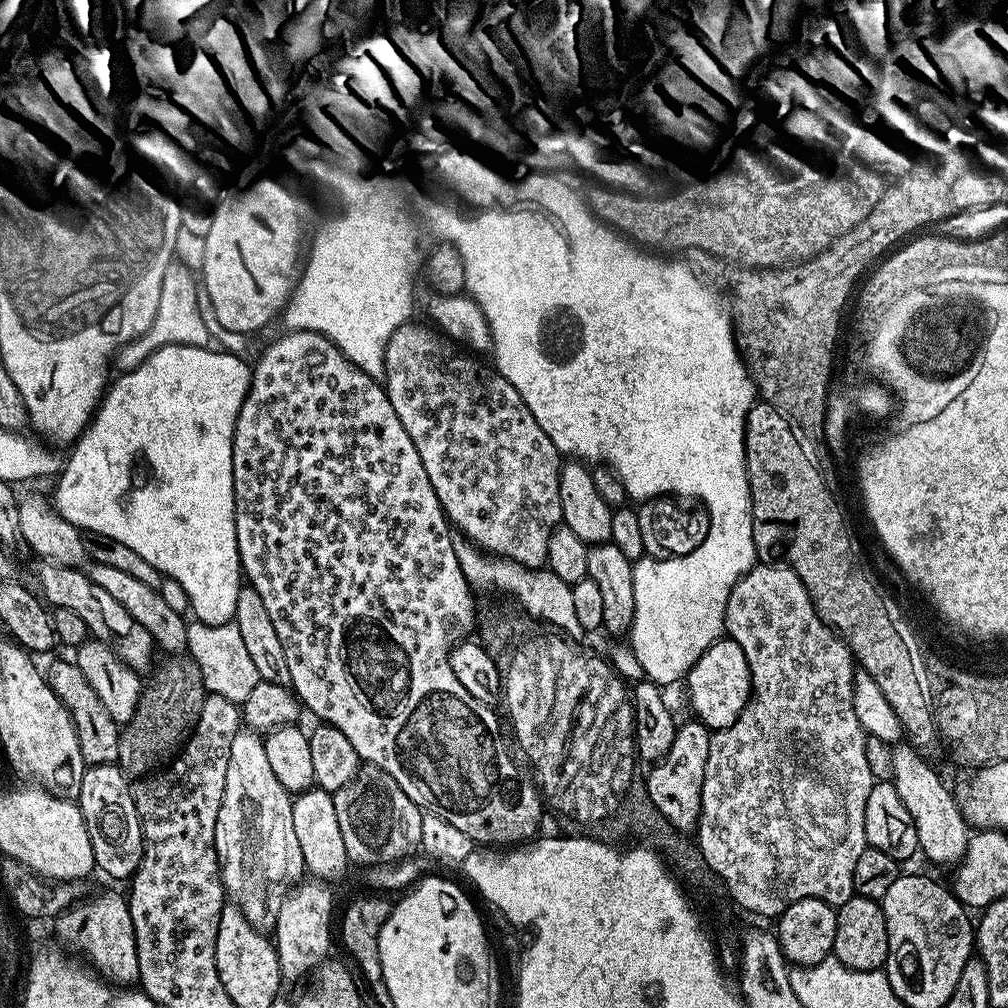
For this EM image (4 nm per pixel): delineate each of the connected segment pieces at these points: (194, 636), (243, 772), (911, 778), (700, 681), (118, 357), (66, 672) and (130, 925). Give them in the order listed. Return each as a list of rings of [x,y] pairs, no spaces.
[[[197,620],[191,621],[187,628],[187,644],[189,655],[202,670],[205,691],[211,695],[242,704],[261,680],[235,622],[210,626]]]
[[[251,730],[237,732],[234,742],[230,742],[226,790],[222,790],[222,806],[218,810],[216,853],[220,859],[220,876],[224,879],[227,899],[242,910],[242,914],[255,928],[261,930],[275,929],[284,897],[293,886],[301,883],[306,872],[302,849],[298,846],[298,834],[294,834],[292,802],[293,797],[274,776],[274,770],[266,758],[263,739]]]
[[[897,743],[891,749],[892,775],[890,781],[897,788],[898,797],[902,800],[917,830],[919,851],[928,855],[936,864],[959,864],[968,845],[970,825],[960,811],[960,800],[952,797],[944,780],[927,764],[925,757],[917,749],[905,743]]]
[[[721,638],[713,642],[702,654],[686,677],[688,684],[688,700],[692,703],[695,719],[706,725],[710,730],[729,728],[739,718],[746,702],[752,697],[752,679],[750,678],[750,666],[746,662],[746,654],[742,654],[742,646],[730,638]]]
[[[173,262],[168,265],[166,274],[162,278],[162,294],[158,298],[158,314],[154,314],[154,322],[150,322],[150,330],[136,340],[124,344],[117,350],[114,357],[114,368],[117,373],[123,374],[138,367],[150,354],[154,354],[162,346],[181,344],[182,346],[205,347],[208,340],[208,324],[204,321],[202,304],[202,288],[198,283],[198,276],[191,272],[184,264]]]
[[[71,659],[56,660],[46,668],[46,679],[74,722],[74,730],[78,734],[78,750],[82,750],[85,765],[116,764],[122,728],[114,722],[114,718],[110,718],[98,694],[90,687],[90,682],[86,682],[86,674],[82,674],[82,670],[78,670]]]
[[[100,892],[97,896],[84,898],[75,903],[67,911],[64,911],[54,920],[56,925],[56,936],[69,949],[75,950],[105,981],[116,986],[132,986],[139,981],[138,970],[138,946],[134,938],[134,922],[130,922],[130,910],[128,901],[123,895],[116,892]]]

